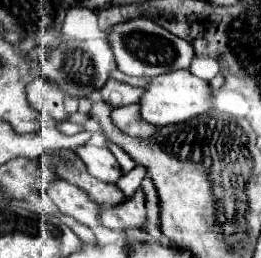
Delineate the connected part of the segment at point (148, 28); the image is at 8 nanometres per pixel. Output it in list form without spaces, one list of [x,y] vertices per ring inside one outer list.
[[[141,16],[141,18],[133,18],[127,20],[123,24],[117,24],[109,30],[109,44],[111,50],[115,54],[115,62],[117,68],[127,74],[127,76],[159,76],[159,74],[167,74],[171,70],[181,70],[181,68],[189,68],[191,60],[195,58],[193,46],[187,40],[181,40],[177,36],[173,36],[169,30],[165,30],[163,26],[159,26],[157,22]]]

